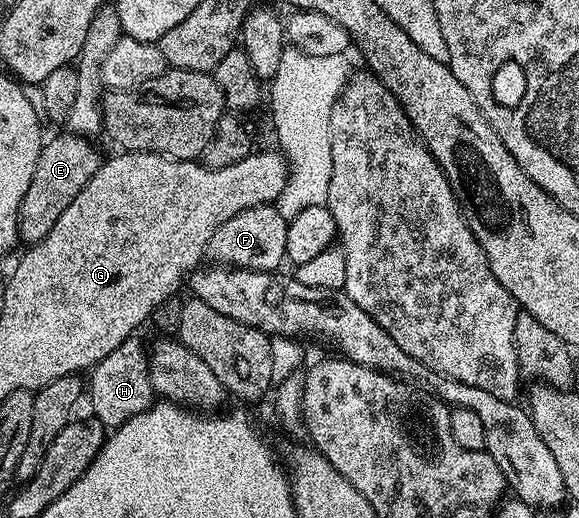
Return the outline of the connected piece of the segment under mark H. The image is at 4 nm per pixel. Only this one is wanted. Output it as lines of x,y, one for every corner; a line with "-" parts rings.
129,338
122,342
122,346
117,346
98,362
96,367
91,369
89,379
86,384
87,399
92,399
91,415
104,424
105,429
115,430
122,427
127,420
142,414
154,403
154,393
152,383
148,377
148,352
146,344
137,338

